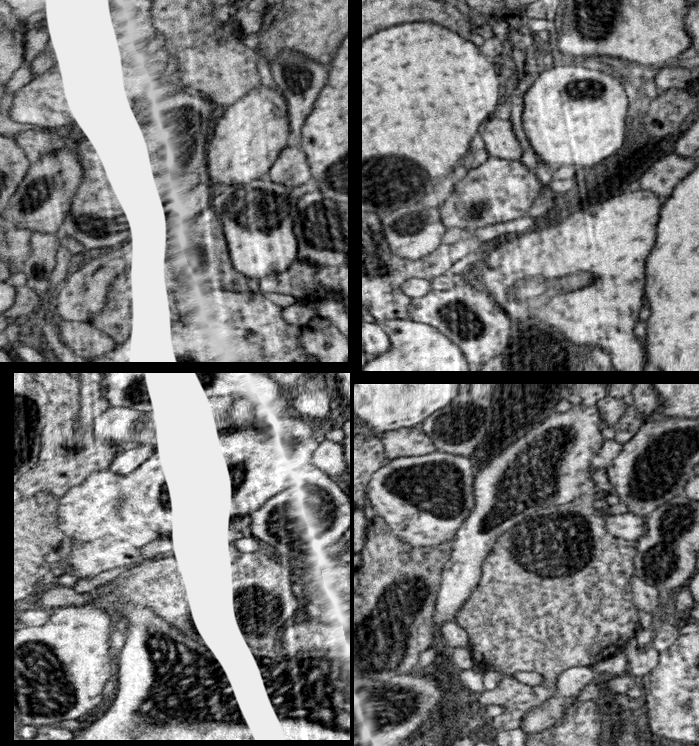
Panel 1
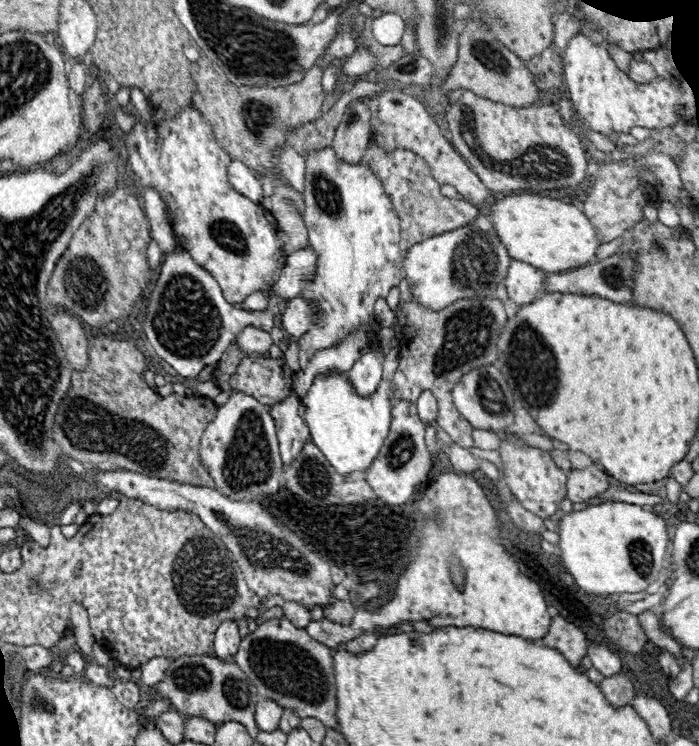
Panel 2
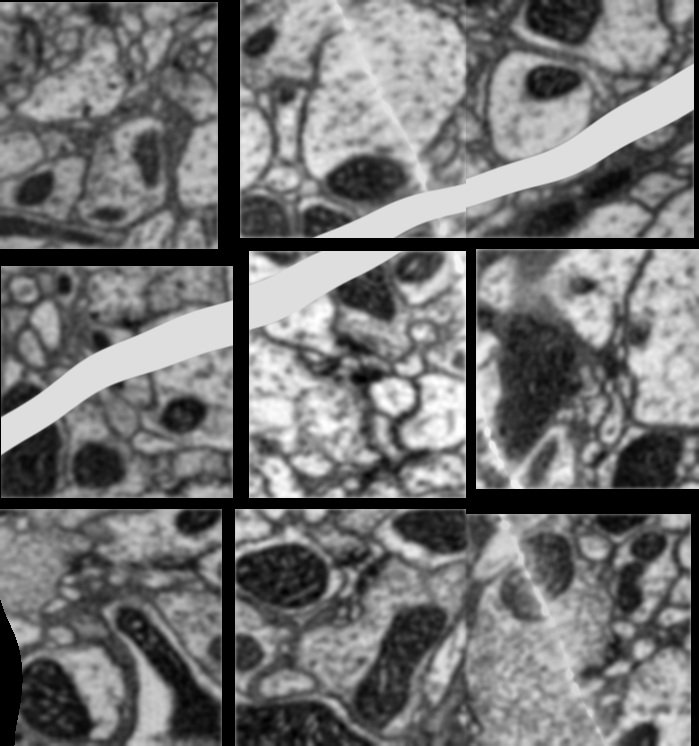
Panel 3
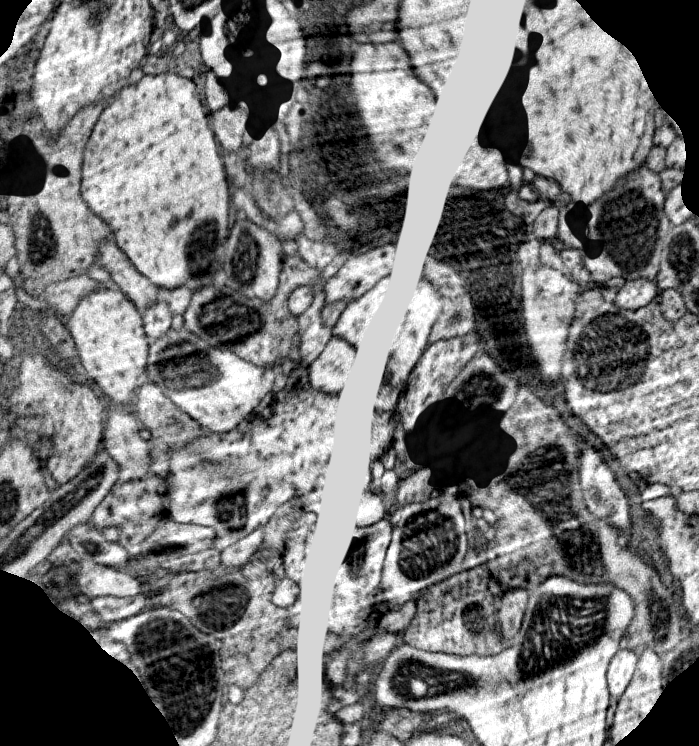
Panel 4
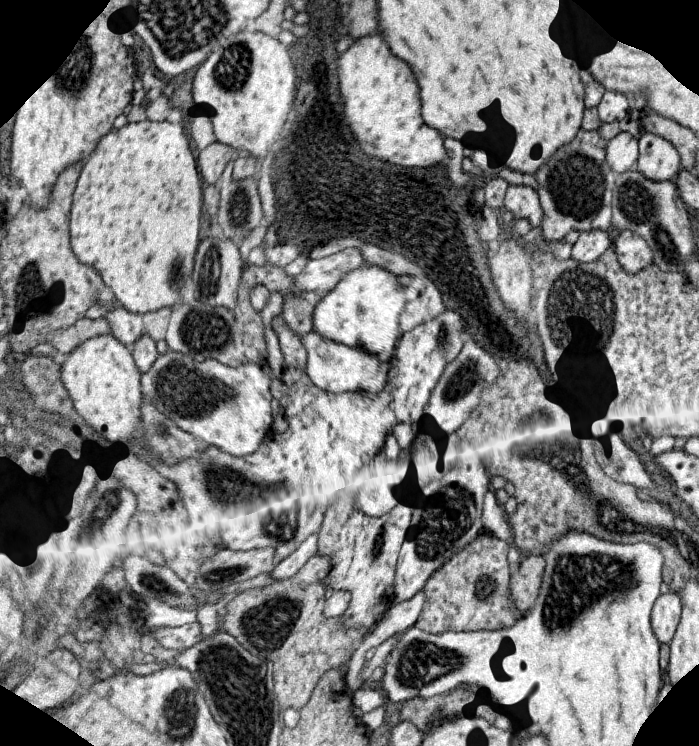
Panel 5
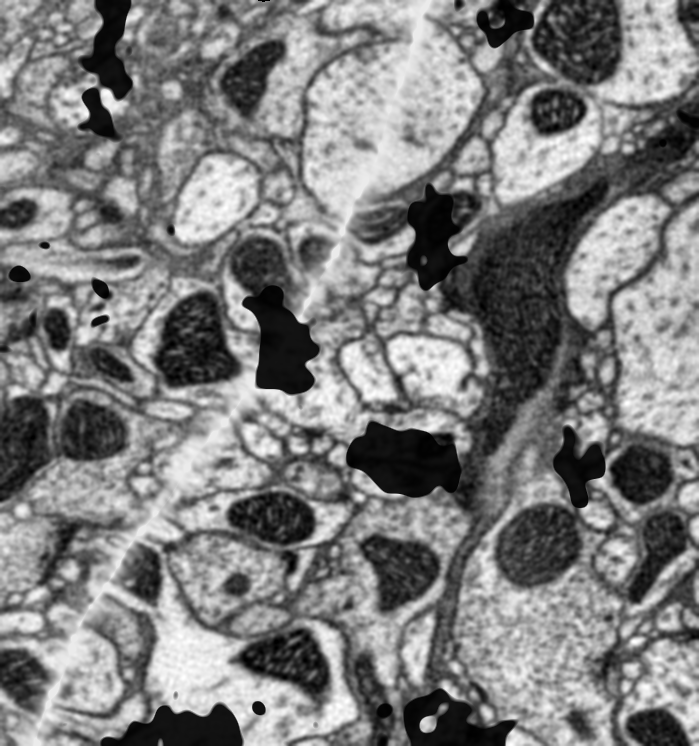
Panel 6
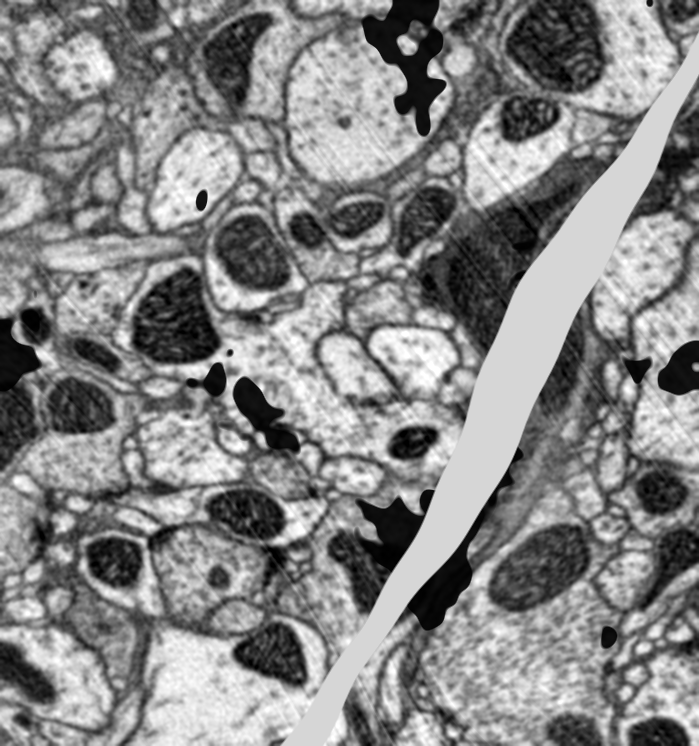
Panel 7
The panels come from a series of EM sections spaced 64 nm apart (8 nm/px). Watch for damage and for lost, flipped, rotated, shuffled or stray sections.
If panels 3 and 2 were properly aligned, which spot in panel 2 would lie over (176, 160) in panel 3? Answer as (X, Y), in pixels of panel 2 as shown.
(537, 192)

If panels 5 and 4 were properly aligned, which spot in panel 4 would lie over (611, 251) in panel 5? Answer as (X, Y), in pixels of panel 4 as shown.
(653, 304)

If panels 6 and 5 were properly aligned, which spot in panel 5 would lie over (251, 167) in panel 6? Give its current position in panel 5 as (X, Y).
(101, 343)

